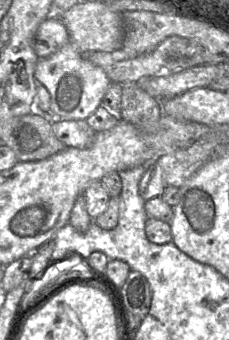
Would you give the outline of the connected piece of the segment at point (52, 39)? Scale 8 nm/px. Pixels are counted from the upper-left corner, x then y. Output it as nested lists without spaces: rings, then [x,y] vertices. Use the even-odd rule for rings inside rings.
[[[47,18],[33,38],[33,49],[39,58],[48,57],[71,41],[65,24],[58,18]]]

